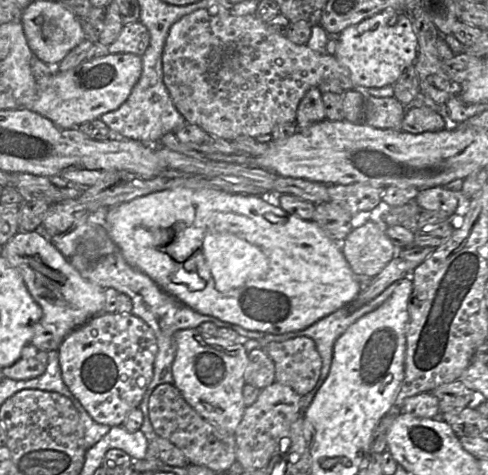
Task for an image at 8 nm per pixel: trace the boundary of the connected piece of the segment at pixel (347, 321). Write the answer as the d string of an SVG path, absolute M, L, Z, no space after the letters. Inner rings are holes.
M398 282L392 283L379 296L356 310L348 309L348 306L345 306L304 330L285 334L263 334L263 338L258 339L271 343L304 336L311 338L315 342L317 351L322 359L321 374L314 389L302 397L301 413L303 409L308 409L329 374L335 341L359 318L382 305L392 295L397 284Z

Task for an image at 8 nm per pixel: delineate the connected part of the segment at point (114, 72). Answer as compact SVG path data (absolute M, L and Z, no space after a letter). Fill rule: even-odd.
M131 53L108 54L61 72L52 68L50 77L38 80L38 92L32 104L25 108L52 121L62 129L98 119L118 109L129 97L142 73L142 58Z

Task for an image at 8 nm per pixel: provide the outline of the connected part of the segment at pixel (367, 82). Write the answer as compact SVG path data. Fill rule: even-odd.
M384 9L377 14L346 27L337 36L335 58L349 70L356 87L394 85L402 72L417 58L417 36L412 18L404 11Z

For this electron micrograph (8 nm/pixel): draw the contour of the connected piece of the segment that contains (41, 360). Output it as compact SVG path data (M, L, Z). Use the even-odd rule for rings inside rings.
M32 344L23 347L20 359L13 365L2 368L4 377L13 380L29 380L41 376L48 365L48 352Z

